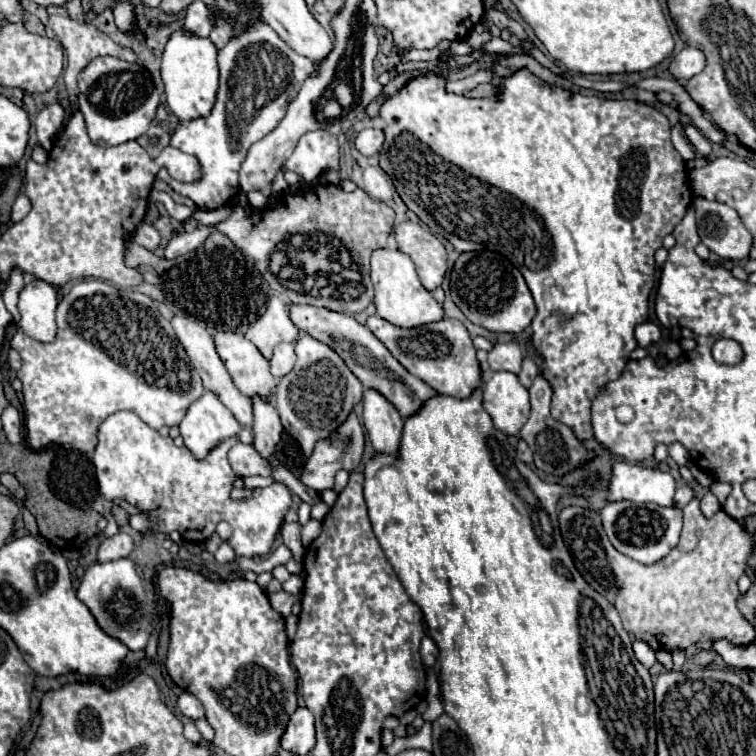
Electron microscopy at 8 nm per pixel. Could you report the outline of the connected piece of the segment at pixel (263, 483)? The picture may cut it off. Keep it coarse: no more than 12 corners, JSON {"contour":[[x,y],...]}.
{"contour":[[247,477],[244,487],[263,488],[275,481],[271,477]]}

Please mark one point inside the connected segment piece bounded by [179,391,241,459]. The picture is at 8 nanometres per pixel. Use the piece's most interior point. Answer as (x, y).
(207, 423)

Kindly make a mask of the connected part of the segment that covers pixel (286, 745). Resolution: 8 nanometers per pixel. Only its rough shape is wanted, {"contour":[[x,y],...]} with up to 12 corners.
{"contour":[[297,707],[281,747],[307,755],[315,745],[313,713]]}

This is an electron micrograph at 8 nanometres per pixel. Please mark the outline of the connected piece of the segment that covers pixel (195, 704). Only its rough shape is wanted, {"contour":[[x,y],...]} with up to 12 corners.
{"contour":[[187,693],[179,695],[177,707],[193,721],[205,717],[199,699]]}

